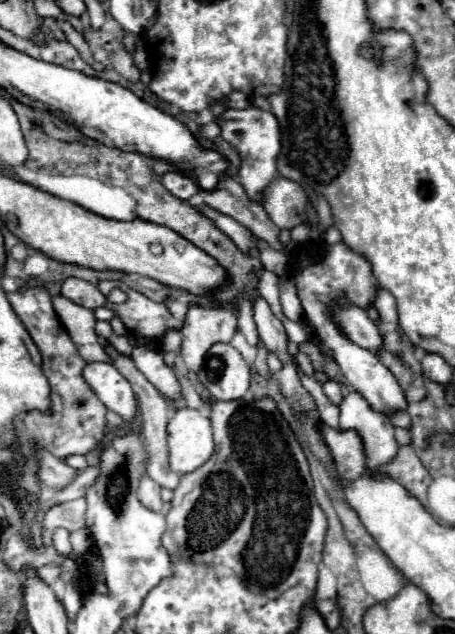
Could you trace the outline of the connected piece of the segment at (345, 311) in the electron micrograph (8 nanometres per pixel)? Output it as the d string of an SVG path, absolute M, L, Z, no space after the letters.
M344 304L340 308L340 312L336 314L336 320L354 344L358 344L374 354L382 352L382 348L384 348L382 334L378 332L378 326L374 324L374 320L362 308Z

